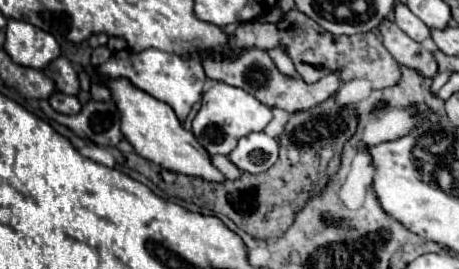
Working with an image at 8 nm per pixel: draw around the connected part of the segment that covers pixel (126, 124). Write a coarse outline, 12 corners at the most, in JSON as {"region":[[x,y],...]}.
{"region":[[109,82],[135,152],[165,170],[225,182],[171,106]]}

